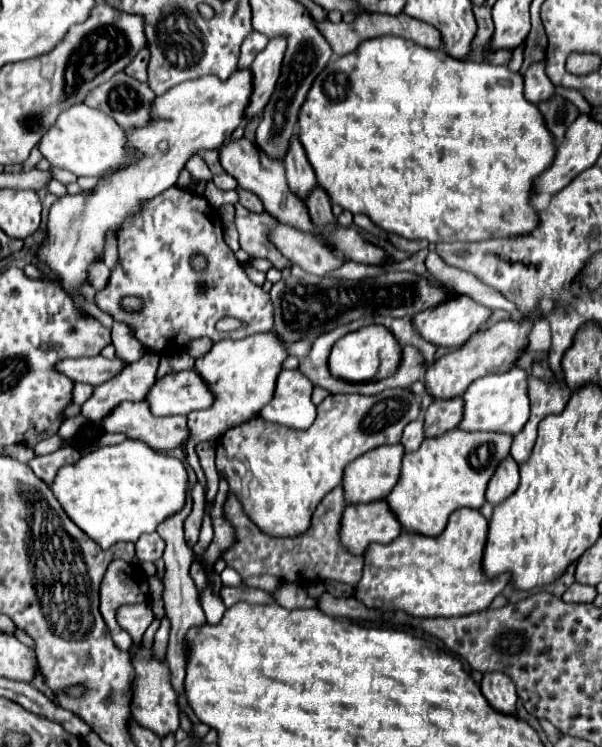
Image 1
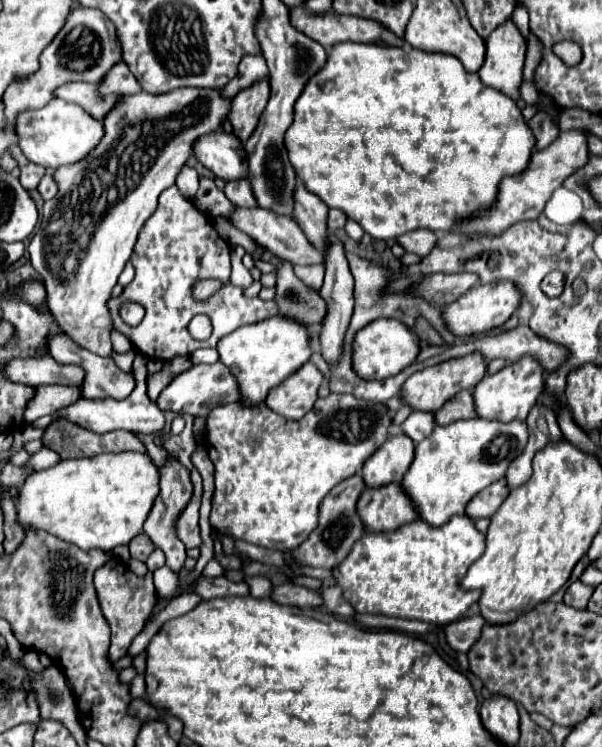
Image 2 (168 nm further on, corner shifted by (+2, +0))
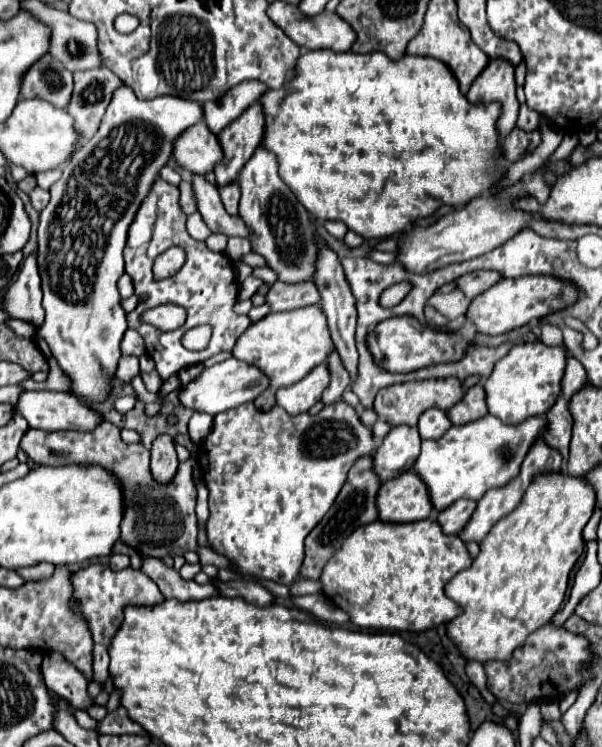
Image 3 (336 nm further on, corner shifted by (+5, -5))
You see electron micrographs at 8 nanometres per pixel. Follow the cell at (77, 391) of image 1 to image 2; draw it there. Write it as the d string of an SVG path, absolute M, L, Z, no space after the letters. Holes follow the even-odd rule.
M42 385L36 389L34 399L30 401L24 417L28 423L34 423L42 415L54 415L58 409L72 405L80 397L78 387L62 387L62 385Z

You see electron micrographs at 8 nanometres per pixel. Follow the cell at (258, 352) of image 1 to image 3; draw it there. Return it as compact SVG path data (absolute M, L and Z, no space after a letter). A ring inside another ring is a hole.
M305 306L289 312L267 314L259 322L251 324L233 348L233 356L261 368L269 378L271 386L253 402L257 410L271 410L275 406L275 392L281 386L289 386L305 378L315 366L327 360L333 352L331 334L327 330L327 318L319 306Z

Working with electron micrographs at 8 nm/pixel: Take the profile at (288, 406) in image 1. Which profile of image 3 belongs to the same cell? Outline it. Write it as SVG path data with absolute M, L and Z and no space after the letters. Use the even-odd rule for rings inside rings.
M319 364L307 378L299 380L295 386L285 386L277 394L277 404L285 408L289 414L307 412L313 404L321 400L321 392L329 386L329 368L327 364Z

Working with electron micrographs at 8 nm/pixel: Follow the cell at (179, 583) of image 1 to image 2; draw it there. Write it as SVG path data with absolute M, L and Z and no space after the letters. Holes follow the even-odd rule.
M170 459L162 469L160 469L160 495L144 523L144 531L150 535L150 539L156 543L156 547L160 547L166 555L166 565L170 569L174 569L178 575L182 571L182 565L186 561L186 547L182 545L182 541L178 541L176 535L176 523L178 517L182 513L182 509L186 509L188 501L192 497L192 483L190 483L190 473L184 465L180 465L178 459Z

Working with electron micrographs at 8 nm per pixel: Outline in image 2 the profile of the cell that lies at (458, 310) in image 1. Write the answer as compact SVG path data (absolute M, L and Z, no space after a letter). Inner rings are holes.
M490 283L490 285L476 285L472 287L466 295L456 299L454 303L446 305L442 309L442 319L446 323L446 329L462 339L462 337L472 337L474 333L488 331L492 327L498 327L508 321L508 317L514 313L516 305L520 303L520 291L512 283Z

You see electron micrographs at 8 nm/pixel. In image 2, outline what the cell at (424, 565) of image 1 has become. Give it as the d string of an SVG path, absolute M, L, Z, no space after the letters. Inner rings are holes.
M454 515L440 527L412 521L392 533L364 533L342 565L334 569L334 577L358 613L446 625L478 603L482 593L464 591L460 579L484 549L486 535L474 527L468 515Z

